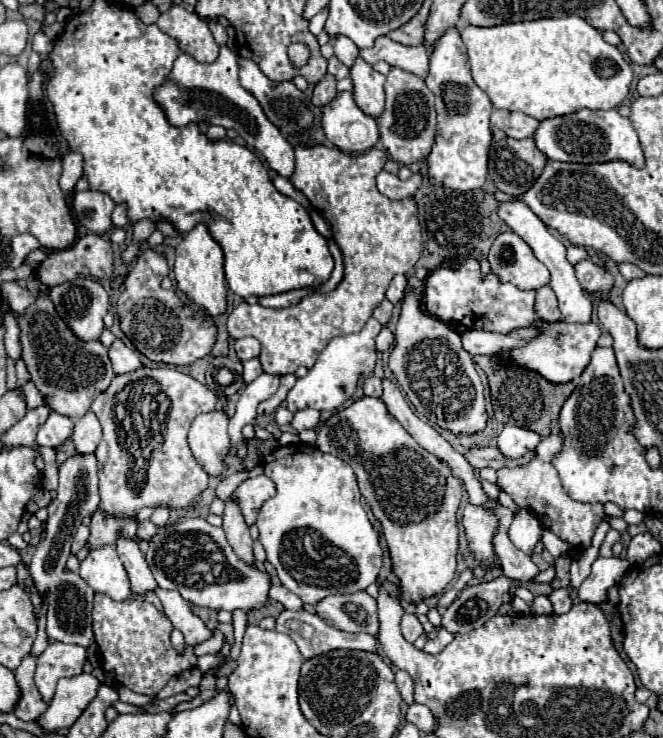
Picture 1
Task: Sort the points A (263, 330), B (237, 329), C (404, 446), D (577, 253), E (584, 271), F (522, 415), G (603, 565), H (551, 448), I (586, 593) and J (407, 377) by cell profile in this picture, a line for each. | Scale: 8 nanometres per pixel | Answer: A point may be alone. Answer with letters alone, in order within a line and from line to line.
A B
C
D
E
F
G I
H
J

